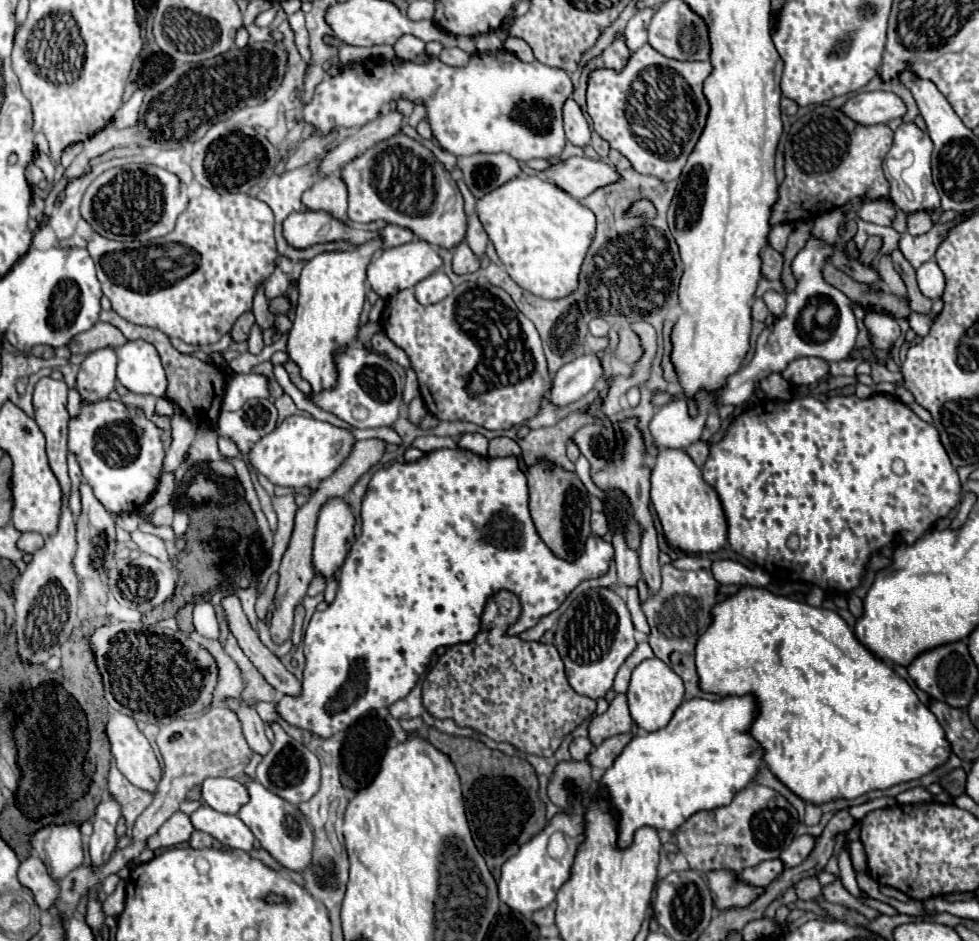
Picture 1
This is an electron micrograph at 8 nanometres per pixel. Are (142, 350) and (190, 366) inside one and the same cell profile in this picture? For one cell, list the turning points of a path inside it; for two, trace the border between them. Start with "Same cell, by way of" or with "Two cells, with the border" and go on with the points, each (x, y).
Two cells, with the border (127, 341), (141, 339), (152, 343), (156, 347), (158, 355), (160, 355), (162, 360), (166, 377), (168, 378), (167, 394), (165, 394), (165, 397)

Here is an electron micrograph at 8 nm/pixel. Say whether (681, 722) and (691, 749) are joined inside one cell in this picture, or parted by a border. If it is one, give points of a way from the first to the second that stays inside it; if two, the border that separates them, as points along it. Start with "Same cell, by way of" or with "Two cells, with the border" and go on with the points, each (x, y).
Same cell, by way of (678, 739)

